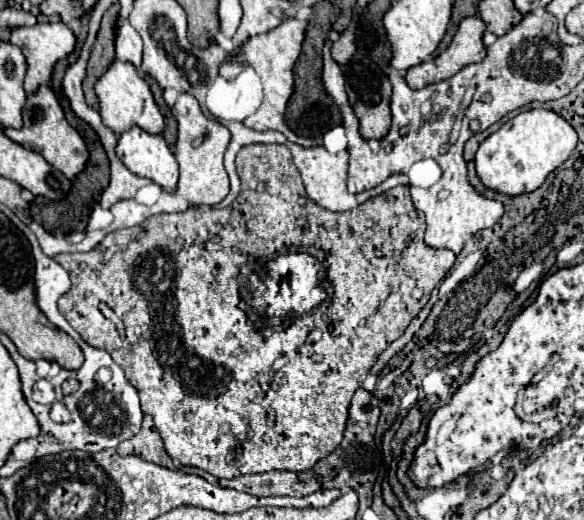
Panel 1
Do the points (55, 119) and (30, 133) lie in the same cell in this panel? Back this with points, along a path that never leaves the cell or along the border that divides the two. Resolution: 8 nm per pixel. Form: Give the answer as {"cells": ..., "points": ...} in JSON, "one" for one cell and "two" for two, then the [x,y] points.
{"cells":"one","points":[[39,125]]}

